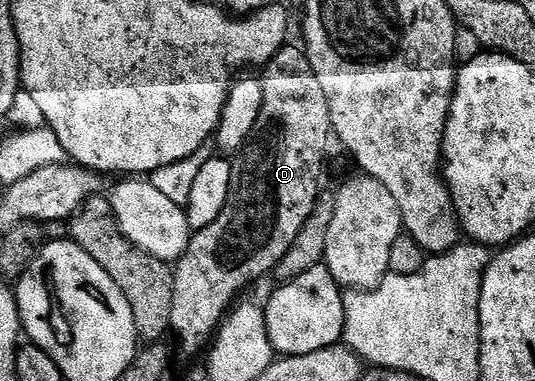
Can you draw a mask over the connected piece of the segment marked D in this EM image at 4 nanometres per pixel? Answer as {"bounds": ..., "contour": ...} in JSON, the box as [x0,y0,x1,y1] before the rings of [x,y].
{"bounds":[169,45,331,355],"contour":[[[286,45],[278,49],[275,57],[265,64],[259,78],[263,105],[257,118],[255,138],[236,152],[232,160],[227,201],[211,225],[202,231],[192,232],[187,249],[173,267],[169,331],[177,338],[185,355],[195,354],[216,336],[218,327],[238,298],[236,295],[244,287],[251,286],[256,279],[263,278],[268,271],[270,274],[276,268],[287,249],[291,249],[295,237],[299,237],[299,229],[309,220],[313,206],[317,204],[317,174],[325,159],[325,146],[331,140],[327,97],[323,97],[323,89],[319,89],[319,81],[300,46]]]}

